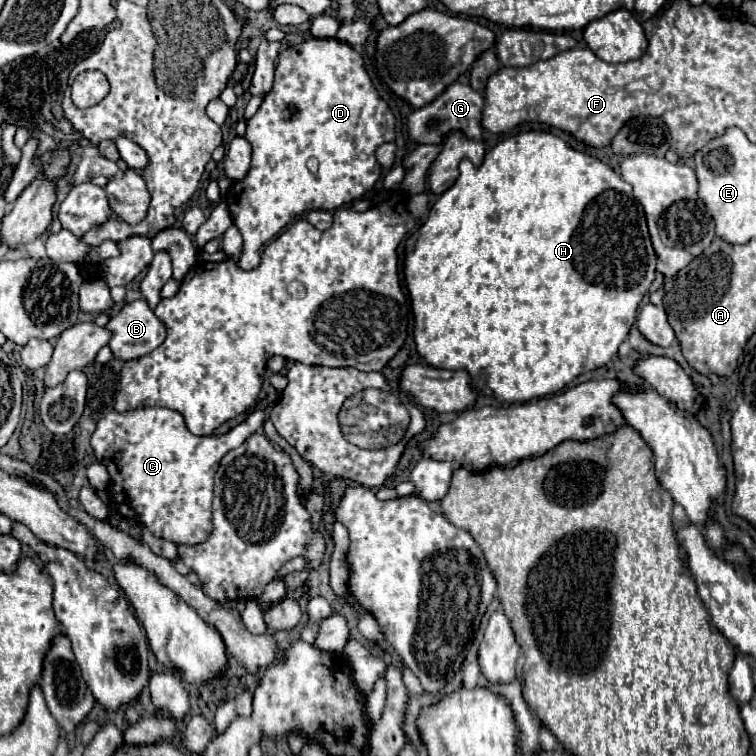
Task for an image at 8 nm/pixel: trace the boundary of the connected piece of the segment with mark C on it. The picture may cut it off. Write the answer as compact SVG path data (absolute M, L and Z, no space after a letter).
M135 408L135 410L129 410L129 412L117 412L117 410L111 410L109 414L105 414L99 422L97 422L97 428L93 432L93 438L91 438L91 448L95 452L95 458L97 462L101 462L109 476L111 476L111 482L109 482L109 492L111 492L111 506L115 508L117 514L125 516L125 518L133 518L135 522L143 524L155 538L163 538L163 540L169 540L173 544L187 544L187 546L195 546L195 544L201 544L209 538L211 530L213 530L213 522L211 522L211 500L213 500L213 476L219 468L219 460L225 456L225 452L229 452L231 448L237 448L239 444L243 444L247 440L249 434L253 434L257 428L261 428L265 422L265 412L253 412L249 414L249 418L245 422L241 422L239 426L235 426L231 432L223 434L223 436L193 436L189 430L187 430L187 424L183 420L183 414L175 412L175 410L169 410L169 408Z

